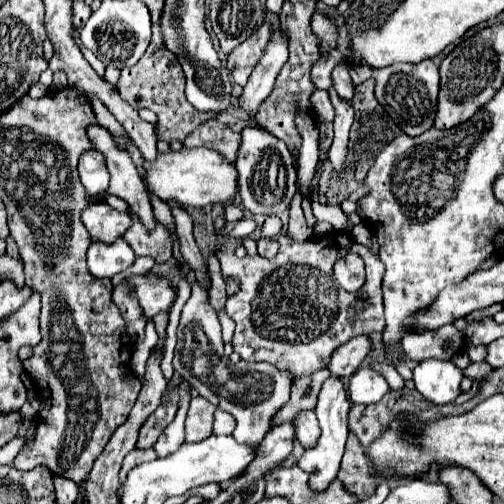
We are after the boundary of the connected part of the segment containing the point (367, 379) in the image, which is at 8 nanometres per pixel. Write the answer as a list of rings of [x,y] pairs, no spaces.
[[[362,367],[350,377],[348,397],[352,403],[378,403],[386,395],[386,391],[388,383],[384,381],[384,377],[370,367]]]

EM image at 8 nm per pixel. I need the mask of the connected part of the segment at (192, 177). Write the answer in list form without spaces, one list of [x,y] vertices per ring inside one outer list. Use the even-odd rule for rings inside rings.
[[[204,147],[180,151],[158,153],[154,161],[144,161],[144,187],[148,195],[162,199],[164,203],[178,203],[182,207],[206,207],[206,205],[224,205],[236,193],[236,167],[228,165],[220,153]]]

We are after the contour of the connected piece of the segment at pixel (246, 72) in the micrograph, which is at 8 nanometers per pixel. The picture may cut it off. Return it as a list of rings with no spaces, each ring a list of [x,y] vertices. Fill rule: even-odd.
[[[266,21],[266,23],[250,37],[250,41],[246,41],[246,43],[240,45],[240,47],[236,47],[236,49],[228,55],[228,65],[226,65],[226,67],[228,67],[230,75],[232,75],[232,79],[234,79],[240,87],[246,85],[252,69],[256,67],[256,63],[258,63],[260,57],[262,57],[262,51],[264,51],[264,47],[266,47],[268,39],[270,39],[270,23]]]

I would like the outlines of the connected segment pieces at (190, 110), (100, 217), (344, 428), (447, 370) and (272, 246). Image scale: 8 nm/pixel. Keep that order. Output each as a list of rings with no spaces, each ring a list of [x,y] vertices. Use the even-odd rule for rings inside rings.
[[[152,25],[152,41],[150,41],[144,57],[134,67],[122,69],[116,87],[118,87],[120,97],[124,101],[128,101],[134,109],[146,107],[158,115],[158,121],[160,121],[158,139],[164,139],[164,141],[172,141],[172,139],[184,141],[184,137],[192,129],[196,129],[204,121],[214,119],[218,115],[212,111],[202,113],[202,111],[196,111],[192,105],[188,105],[188,101],[184,97],[184,73],[182,73],[176,57],[172,57],[172,53],[168,53],[168,49],[164,49],[164,43],[160,41],[160,29],[156,29],[156,25]],[[160,95],[162,95],[162,101],[156,99]]]
[[[94,203],[84,209],[82,223],[86,225],[92,241],[102,243],[114,243],[132,227],[130,215],[112,209],[108,203]]]
[[[330,377],[322,385],[322,391],[320,391],[320,397],[318,397],[318,405],[316,405],[316,415],[318,415],[318,423],[320,423],[322,435],[320,435],[318,443],[312,449],[306,449],[304,455],[298,461],[298,467],[310,475],[308,485],[316,493],[326,491],[328,485],[338,475],[340,459],[344,455],[344,445],[346,445],[346,437],[348,437],[348,411],[350,411],[350,401],[346,397],[342,381],[338,377]]]
[[[424,359],[412,371],[420,395],[436,405],[452,403],[460,395],[462,377],[462,371],[452,361],[440,359]]]
[[[260,237],[256,243],[258,243],[258,255],[260,255],[260,257],[272,259],[272,257],[278,253],[278,241],[276,241],[276,239]]]

